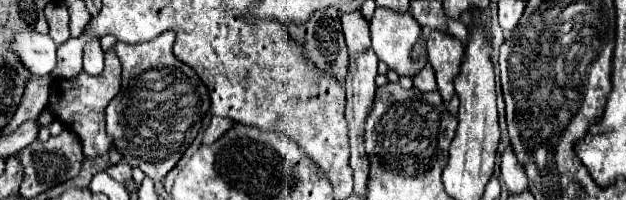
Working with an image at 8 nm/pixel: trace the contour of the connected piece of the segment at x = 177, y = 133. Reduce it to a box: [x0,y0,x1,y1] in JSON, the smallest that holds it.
[106,31,210,181]

